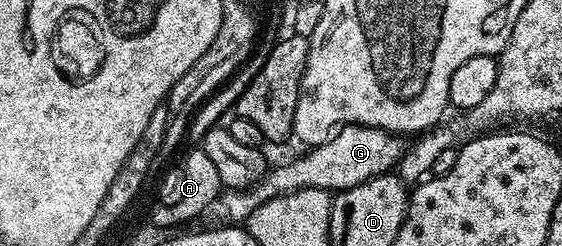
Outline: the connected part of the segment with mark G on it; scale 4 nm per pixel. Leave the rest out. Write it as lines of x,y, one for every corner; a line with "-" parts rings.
345,124
333,131
328,141
309,147
305,156
296,156
285,164
269,167
268,172
253,188
224,190
210,209
215,223
220,226
240,226
266,202
303,188
321,188
333,194
358,186
383,172
393,171
406,151
401,137
381,128
367,128
361,124

